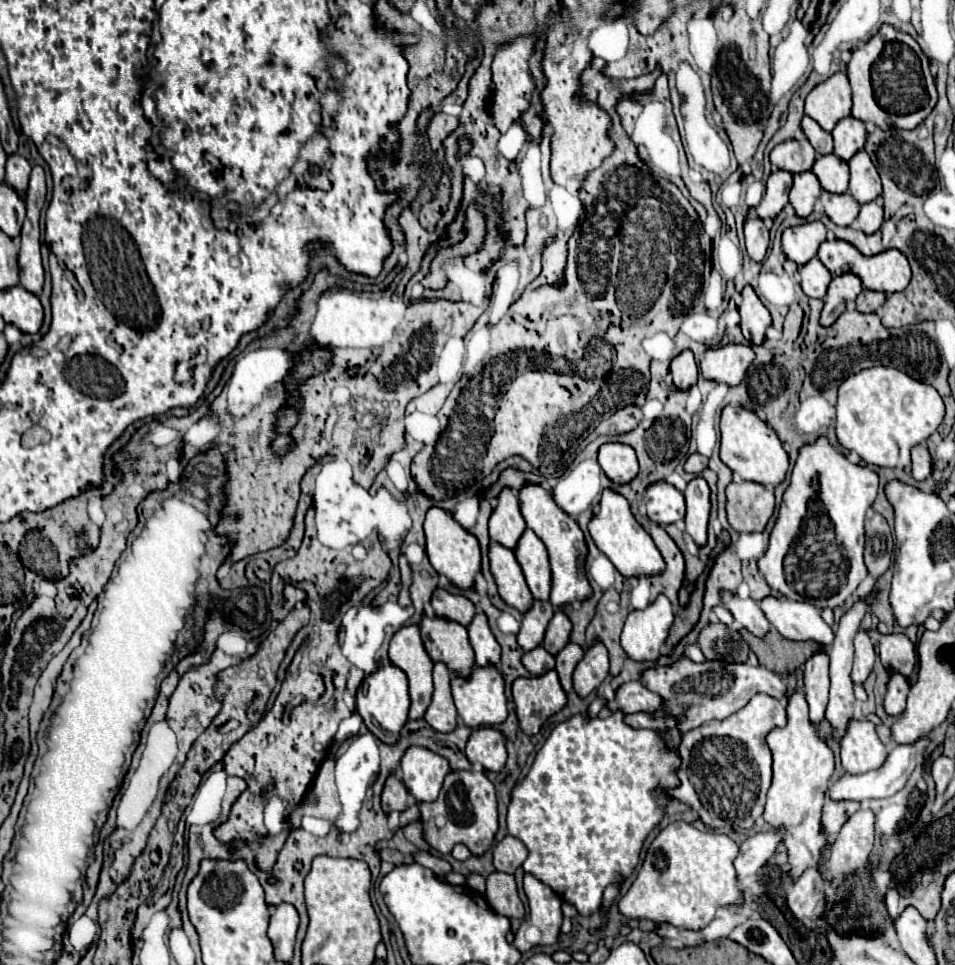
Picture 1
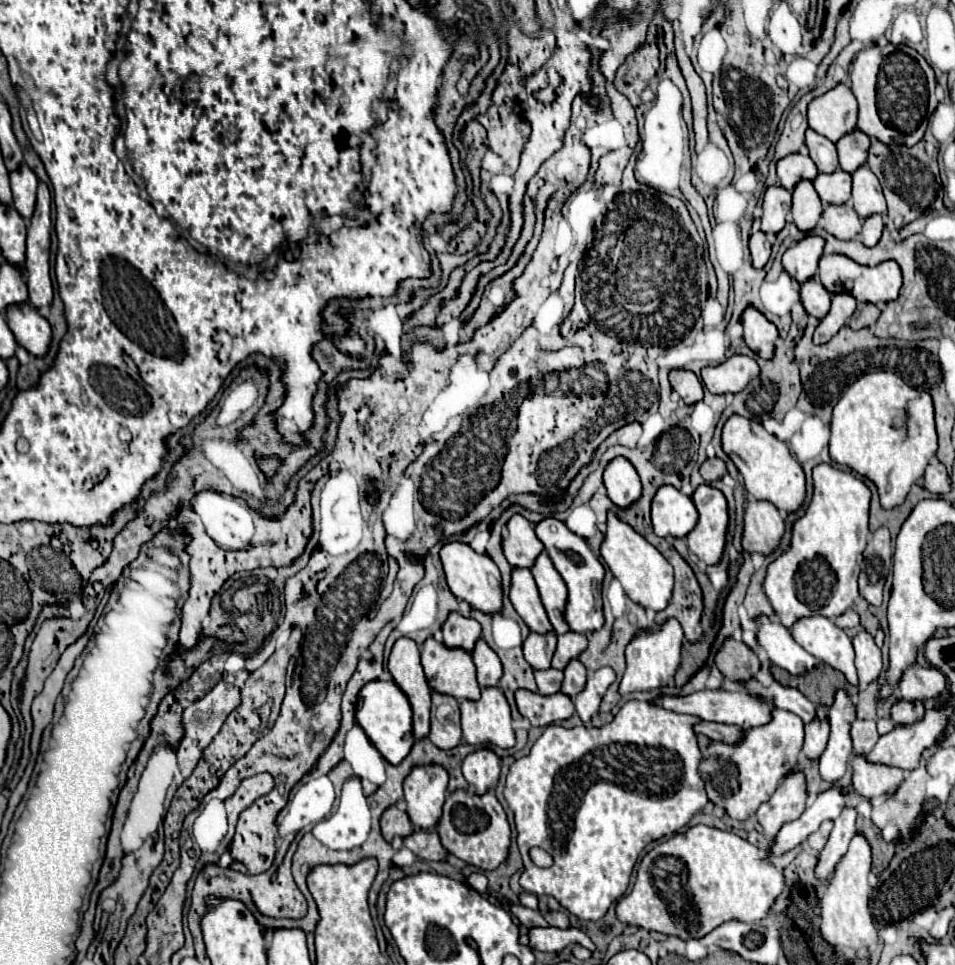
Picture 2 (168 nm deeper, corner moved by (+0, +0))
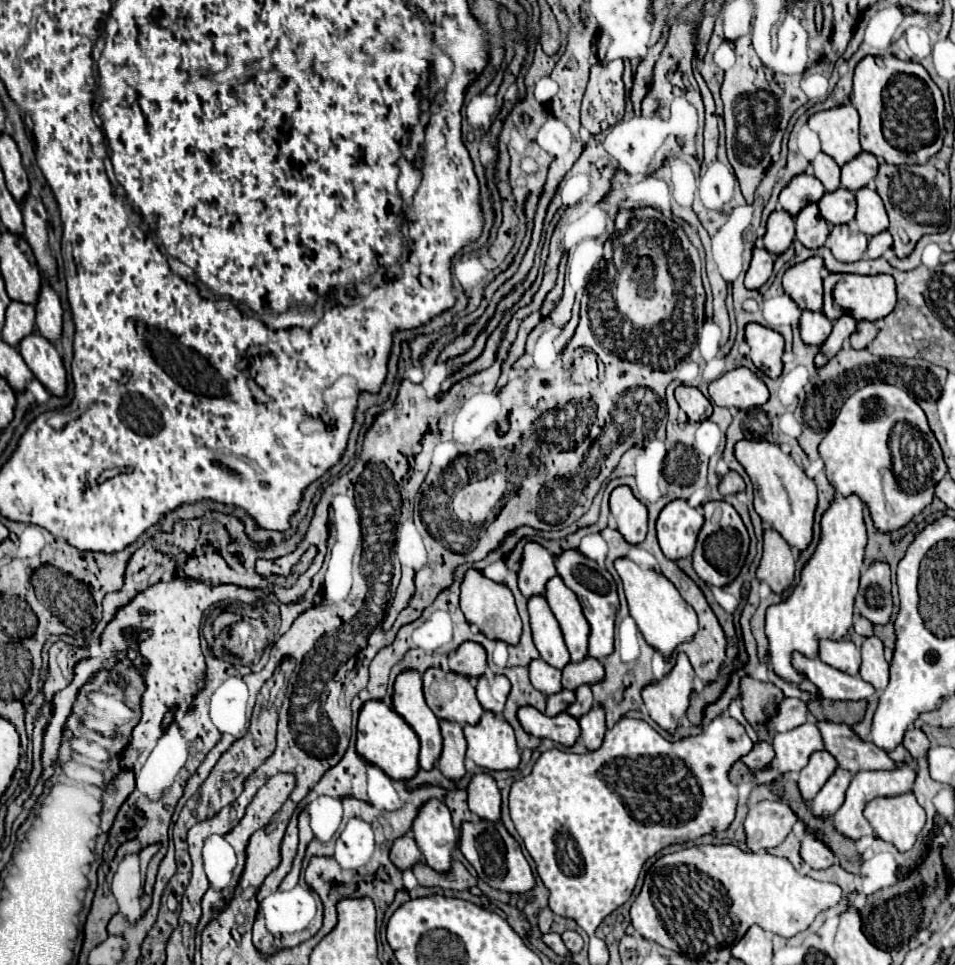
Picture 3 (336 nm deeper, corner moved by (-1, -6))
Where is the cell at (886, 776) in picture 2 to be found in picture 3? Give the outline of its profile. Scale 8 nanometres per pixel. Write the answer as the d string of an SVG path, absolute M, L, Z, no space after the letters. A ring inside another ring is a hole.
M913 793L889 799L873 799L865 807L865 817L875 835L885 843L895 845L899 853L909 851L925 827L925 811Z

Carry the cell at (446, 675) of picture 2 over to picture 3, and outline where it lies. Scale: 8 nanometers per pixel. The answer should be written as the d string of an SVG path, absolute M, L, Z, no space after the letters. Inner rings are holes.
M427 669L423 675L423 693L437 719L455 721L459 725L477 725L483 715L475 685L457 673Z

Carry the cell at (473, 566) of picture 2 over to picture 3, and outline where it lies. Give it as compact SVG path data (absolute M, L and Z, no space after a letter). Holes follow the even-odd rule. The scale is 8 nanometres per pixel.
M469 569L463 585L461 585L461 611L465 613L465 619L473 625L479 627L479 631L487 637L487 639L495 639L495 641L503 641L509 645L517 645L517 641L521 639L521 617L517 613L515 607L515 599L511 595L511 591L505 585L493 583L491 579L487 579L483 573Z

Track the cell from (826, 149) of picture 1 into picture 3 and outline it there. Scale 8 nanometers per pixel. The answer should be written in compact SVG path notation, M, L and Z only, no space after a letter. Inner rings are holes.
M819 153L813 159L813 169L815 169L815 177L823 183L827 193L833 193L841 187L839 185L839 165L829 155Z

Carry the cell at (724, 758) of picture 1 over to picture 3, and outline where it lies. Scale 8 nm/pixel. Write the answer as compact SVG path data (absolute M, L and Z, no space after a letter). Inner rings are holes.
M809 719L805 725L797 729L777 733L773 737L773 749L775 759L771 771L787 773L787 771L801 771L817 749L825 749L825 743L815 725L815 719Z

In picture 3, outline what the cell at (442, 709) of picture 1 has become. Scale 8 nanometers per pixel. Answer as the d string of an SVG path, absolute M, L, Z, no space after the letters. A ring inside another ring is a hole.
M441 721L443 733L443 753L437 761L437 769L451 781L459 781L465 775L465 737L463 729L457 723Z

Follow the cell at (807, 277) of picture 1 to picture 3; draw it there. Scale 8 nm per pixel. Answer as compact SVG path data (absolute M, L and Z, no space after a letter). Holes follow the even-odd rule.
M803 311L799 329L801 329L801 339L805 345L821 347L825 343L825 337L829 337L831 333L831 321L823 313Z

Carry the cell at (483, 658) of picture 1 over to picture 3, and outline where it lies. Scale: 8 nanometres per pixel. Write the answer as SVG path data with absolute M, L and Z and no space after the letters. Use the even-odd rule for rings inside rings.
M483 675L479 681L477 681L477 699L481 701L483 709L499 715L505 707L505 701L507 701L507 695L509 695L509 681L507 677L503 675L495 675L493 683L487 681L487 677Z

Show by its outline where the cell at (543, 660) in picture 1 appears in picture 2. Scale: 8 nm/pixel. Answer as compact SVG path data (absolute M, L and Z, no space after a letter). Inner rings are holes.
M550 667L550 669L544 669L544 671L536 669L534 677L536 677L536 683L538 683L538 691L542 695L552 695L552 693L560 691L560 683L564 679L564 673Z

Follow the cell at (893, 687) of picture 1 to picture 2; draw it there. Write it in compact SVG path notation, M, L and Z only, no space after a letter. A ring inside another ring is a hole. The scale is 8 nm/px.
M904 699L896 701L890 709L894 723L912 723L918 721L924 713L924 705L922 703L904 703Z

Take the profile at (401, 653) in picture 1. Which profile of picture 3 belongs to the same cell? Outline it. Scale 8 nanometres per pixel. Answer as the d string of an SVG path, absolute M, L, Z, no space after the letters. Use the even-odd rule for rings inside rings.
M407 671L397 677L393 705L397 715L405 719L405 723L417 733L421 741L421 753L419 753L421 769L425 771L433 769L437 757L441 755L443 739L441 739L437 717L433 717L433 711L425 705L419 673Z

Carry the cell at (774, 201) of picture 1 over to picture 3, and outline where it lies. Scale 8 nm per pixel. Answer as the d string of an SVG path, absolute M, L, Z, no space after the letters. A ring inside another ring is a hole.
M781 207L775 209L767 221L767 233L763 237L765 249L773 255L781 255L795 239L795 221Z

